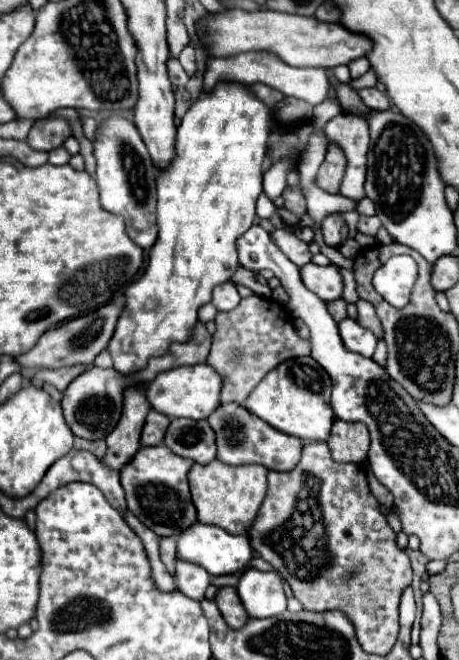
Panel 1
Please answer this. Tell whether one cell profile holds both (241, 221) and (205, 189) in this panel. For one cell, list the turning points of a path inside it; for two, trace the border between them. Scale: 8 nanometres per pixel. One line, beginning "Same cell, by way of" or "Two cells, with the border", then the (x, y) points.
Same cell, by way of (231, 196)

